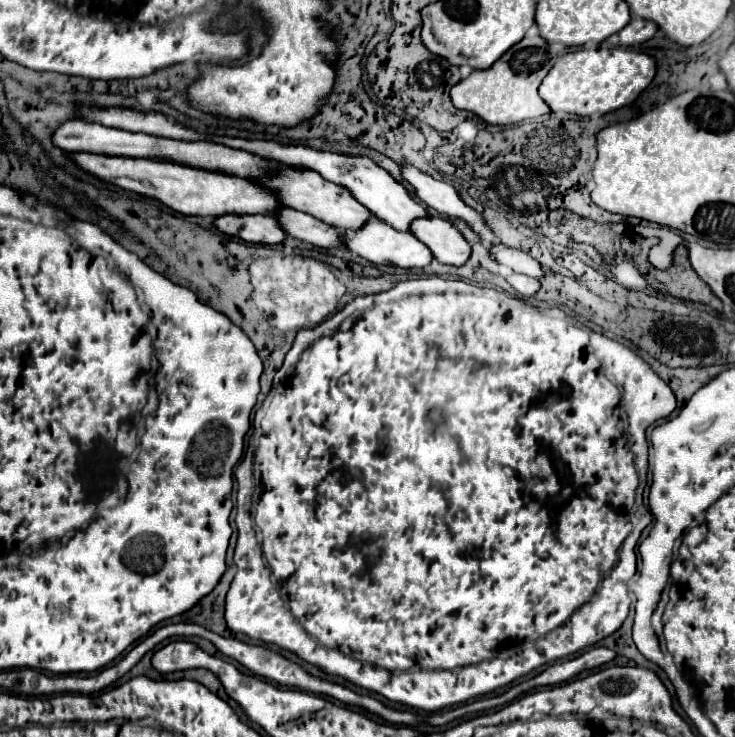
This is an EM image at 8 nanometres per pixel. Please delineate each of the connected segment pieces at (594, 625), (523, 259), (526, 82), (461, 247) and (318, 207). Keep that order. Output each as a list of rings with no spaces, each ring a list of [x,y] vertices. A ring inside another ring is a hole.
[[[432,277],[432,279],[420,279],[420,281],[400,281],[390,291],[356,297],[342,311],[334,313],[332,317],[328,317],[318,327],[298,331],[296,341],[294,341],[292,349],[288,351],[288,355],[285,356],[284,365],[274,375],[274,383],[272,383],[270,393],[262,405],[262,410],[265,413],[264,419],[262,419],[262,437],[258,439],[258,447],[256,447],[256,455],[254,455],[254,467],[256,467],[256,473],[258,473],[258,477],[256,477],[258,481],[254,483],[250,461],[242,461],[235,470],[235,478],[238,484],[238,503],[236,503],[238,543],[236,543],[236,551],[234,551],[236,575],[234,575],[234,581],[232,581],[230,591],[226,595],[226,623],[228,623],[228,629],[234,631],[234,633],[244,633],[244,635],[248,635],[252,639],[258,639],[262,643],[268,643],[268,645],[278,645],[280,649],[286,649],[286,651],[294,653],[302,661],[306,661],[310,665],[316,665],[324,673],[342,677],[342,679],[350,681],[352,685],[358,685],[362,689],[374,691],[374,693],[378,693],[378,695],[382,695],[382,697],[386,697],[386,699],[390,699],[394,703],[402,703],[402,705],[408,705],[408,707],[414,707],[414,709],[422,709],[422,711],[430,711],[430,713],[432,711],[440,711],[440,709],[450,707],[450,705],[456,705],[456,703],[464,703],[468,699],[480,697],[480,695],[486,695],[486,693],[492,693],[494,689],[510,685],[512,681],[528,675],[530,671],[534,671],[536,667],[540,667],[544,663],[550,663],[550,661],[568,657],[568,655],[572,655],[576,651],[582,651],[586,647],[592,647],[594,643],[598,643],[604,637],[608,637],[614,631],[618,631],[622,627],[624,619],[628,617],[630,597],[628,597],[626,583],[636,573],[637,555],[634,550],[638,545],[642,530],[653,519],[648,509],[643,509],[638,518],[643,522],[642,528],[640,528],[640,521],[638,521],[638,525],[632,525],[632,513],[630,513],[630,509],[634,505],[634,497],[636,497],[638,475],[642,477],[648,471],[646,429],[654,421],[662,419],[662,415],[670,415],[674,409],[676,409],[676,397],[672,395],[672,389],[648,367],[648,363],[644,359],[640,359],[628,347],[624,347],[622,343],[616,343],[616,341],[608,341],[606,337],[596,335],[596,333],[594,333],[594,341],[590,345],[590,335],[584,329],[568,323],[566,319],[554,319],[554,317],[548,317],[548,315],[544,315],[544,313],[540,313],[536,309],[528,309],[528,307],[524,307],[524,301],[520,301],[516,297],[508,297],[502,291],[488,289],[488,287],[474,287],[474,285],[466,283],[466,281],[442,281],[440,277]],[[620,403],[624,405],[624,409],[628,413],[628,439],[630,439],[632,451],[630,451],[628,441],[626,441],[626,425],[624,425],[624,415],[622,415]],[[250,501],[252,501],[254,521],[262,531],[262,545],[256,541],[256,533],[254,533],[254,527],[252,527]]]
[[[498,243],[494,247],[488,247],[488,249],[498,263],[508,265],[516,273],[524,273],[524,275],[536,277],[536,279],[542,279],[546,275],[546,269],[542,267],[542,263],[538,263],[536,259],[532,259],[528,253],[524,253],[520,249],[510,249],[502,243]]]
[[[540,35],[524,37],[512,49],[508,49],[490,69],[474,71],[470,77],[454,85],[450,97],[458,109],[472,111],[490,125],[512,125],[530,117],[550,113],[548,105],[538,95],[538,87],[550,69],[552,59],[548,53],[548,43]]]
[[[442,217],[416,219],[412,223],[412,235],[416,235],[430,251],[434,259],[446,265],[464,265],[470,259],[468,241],[456,231],[456,227]]]
[[[282,169],[276,177],[268,177],[268,179],[258,179],[260,183],[280,191],[280,199],[286,207],[304,211],[314,215],[316,219],[324,221],[324,223],[332,223],[332,227],[338,227],[346,233],[356,233],[356,229],[364,227],[364,223],[368,223],[368,219],[372,219],[374,215],[362,205],[358,203],[344,187],[336,185],[336,183],[328,183],[324,177],[320,177],[316,171],[296,171],[296,169]]]

